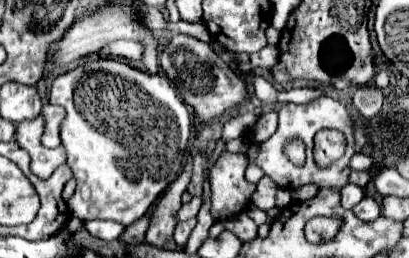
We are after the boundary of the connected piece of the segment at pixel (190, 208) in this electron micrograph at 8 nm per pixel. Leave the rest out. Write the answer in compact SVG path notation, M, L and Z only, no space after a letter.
M193 197L190 202L183 204L180 210L176 214L176 220L186 221L193 217L197 217L198 211L201 207L202 198L201 197Z

